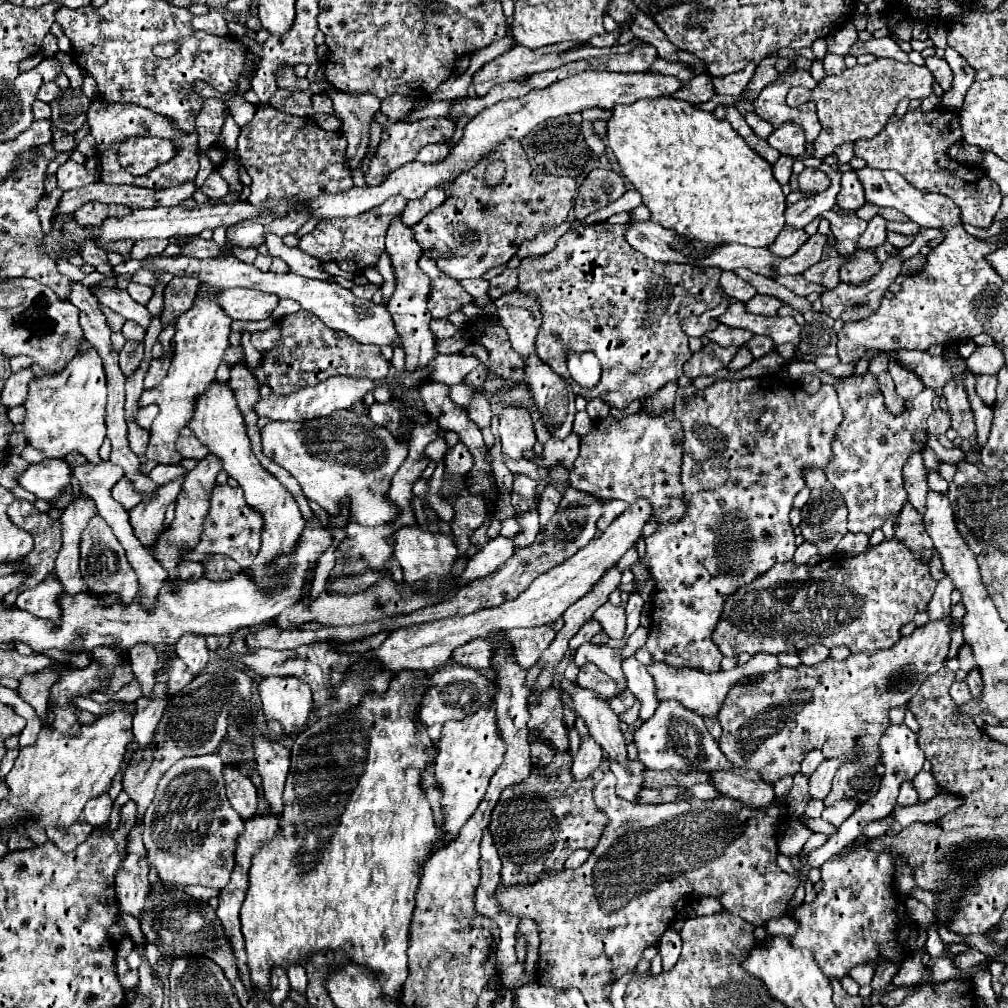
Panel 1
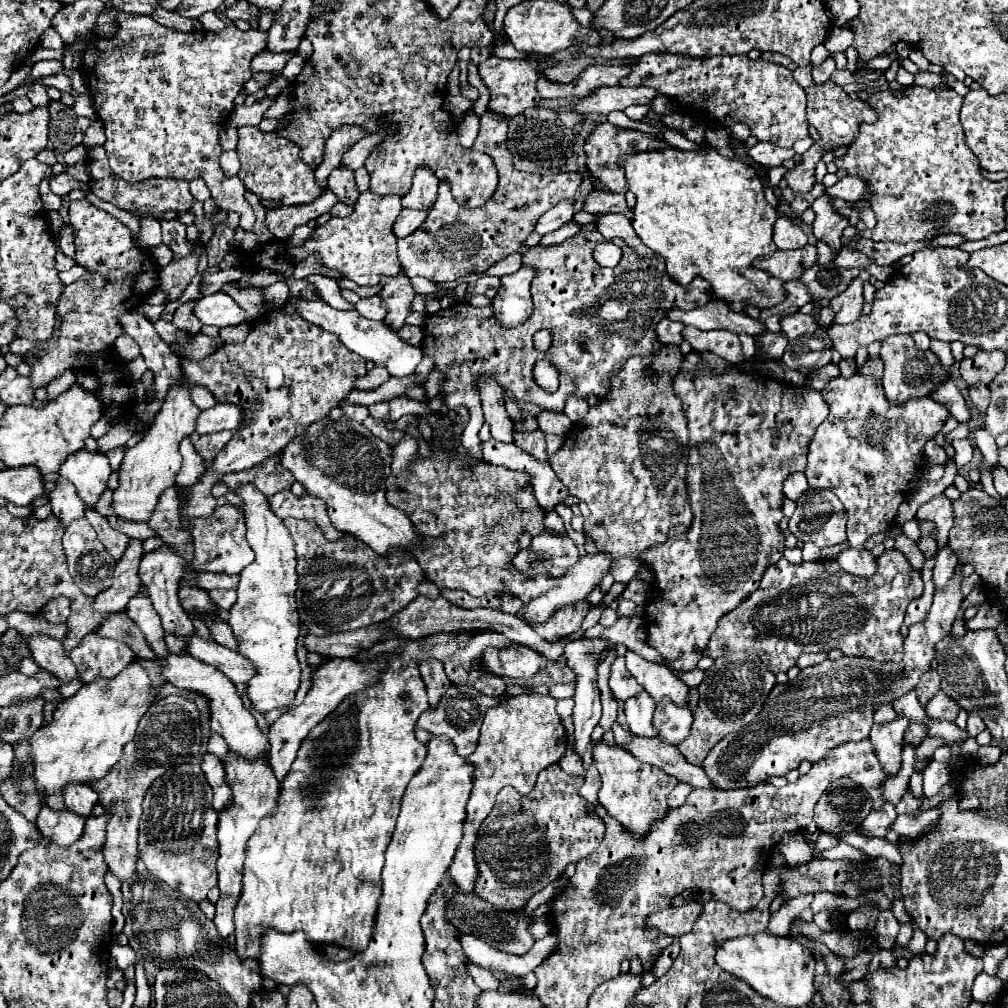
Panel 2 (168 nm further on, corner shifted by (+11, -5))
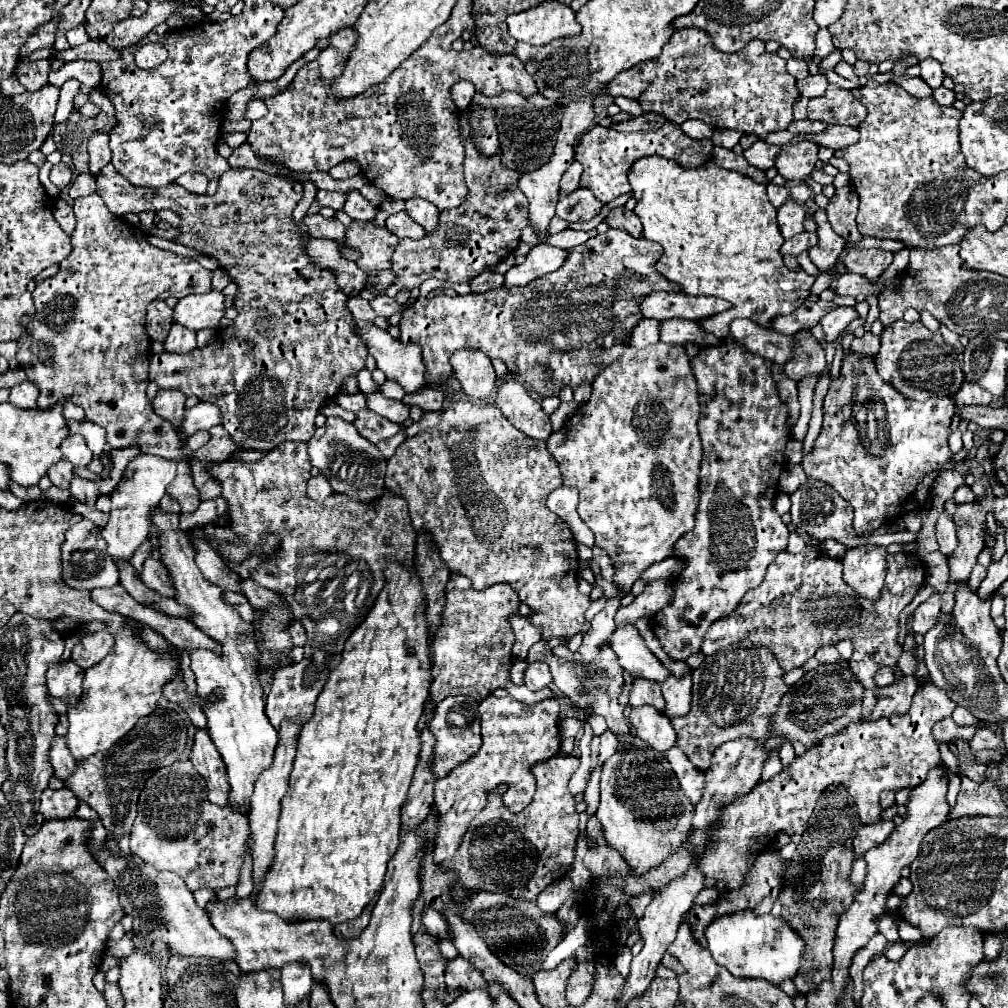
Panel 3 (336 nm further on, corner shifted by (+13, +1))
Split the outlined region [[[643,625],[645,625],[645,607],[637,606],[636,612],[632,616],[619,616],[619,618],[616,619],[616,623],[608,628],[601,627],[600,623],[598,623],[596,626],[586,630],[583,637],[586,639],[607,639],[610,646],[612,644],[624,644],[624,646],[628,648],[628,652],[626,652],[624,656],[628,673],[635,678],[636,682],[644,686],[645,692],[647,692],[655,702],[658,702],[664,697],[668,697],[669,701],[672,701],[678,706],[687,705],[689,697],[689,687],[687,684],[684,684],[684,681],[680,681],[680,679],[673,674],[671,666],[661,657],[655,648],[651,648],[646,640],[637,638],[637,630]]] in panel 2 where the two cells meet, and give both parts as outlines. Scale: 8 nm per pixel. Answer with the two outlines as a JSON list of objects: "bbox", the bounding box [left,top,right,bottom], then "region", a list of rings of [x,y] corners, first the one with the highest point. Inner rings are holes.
[{"bbox":[583,606,671,669],"region":[[[637,606],[632,616],[619,616],[616,623],[608,628],[601,627],[600,623],[586,630],[583,637],[586,639],[607,639],[612,644],[623,645],[631,652],[639,654],[645,660],[664,665],[671,669],[671,666],[663,657],[647,644],[646,640],[637,638],[637,630],[645,625],[645,607]]]},{"bbox":[624,650,689,706],"region":[[[627,650],[624,656],[628,673],[644,686],[645,692],[651,696],[655,702],[664,697],[668,697],[678,706],[685,706],[688,703],[689,687],[680,681],[673,674],[672,669],[655,662],[641,658],[639,654]]]}]

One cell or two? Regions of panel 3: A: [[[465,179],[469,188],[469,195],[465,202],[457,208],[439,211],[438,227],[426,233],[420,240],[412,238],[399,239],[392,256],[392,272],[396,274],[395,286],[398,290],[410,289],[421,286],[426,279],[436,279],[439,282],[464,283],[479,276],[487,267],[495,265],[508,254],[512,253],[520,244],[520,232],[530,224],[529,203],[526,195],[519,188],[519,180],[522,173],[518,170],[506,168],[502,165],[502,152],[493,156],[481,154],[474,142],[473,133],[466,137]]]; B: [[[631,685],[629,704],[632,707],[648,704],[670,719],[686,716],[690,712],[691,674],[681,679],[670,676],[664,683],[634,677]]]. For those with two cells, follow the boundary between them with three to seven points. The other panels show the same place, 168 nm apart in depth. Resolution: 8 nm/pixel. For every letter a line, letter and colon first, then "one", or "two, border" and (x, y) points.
A: one
B: two, border (661, 683), (660, 691), (663, 701), (661, 710)

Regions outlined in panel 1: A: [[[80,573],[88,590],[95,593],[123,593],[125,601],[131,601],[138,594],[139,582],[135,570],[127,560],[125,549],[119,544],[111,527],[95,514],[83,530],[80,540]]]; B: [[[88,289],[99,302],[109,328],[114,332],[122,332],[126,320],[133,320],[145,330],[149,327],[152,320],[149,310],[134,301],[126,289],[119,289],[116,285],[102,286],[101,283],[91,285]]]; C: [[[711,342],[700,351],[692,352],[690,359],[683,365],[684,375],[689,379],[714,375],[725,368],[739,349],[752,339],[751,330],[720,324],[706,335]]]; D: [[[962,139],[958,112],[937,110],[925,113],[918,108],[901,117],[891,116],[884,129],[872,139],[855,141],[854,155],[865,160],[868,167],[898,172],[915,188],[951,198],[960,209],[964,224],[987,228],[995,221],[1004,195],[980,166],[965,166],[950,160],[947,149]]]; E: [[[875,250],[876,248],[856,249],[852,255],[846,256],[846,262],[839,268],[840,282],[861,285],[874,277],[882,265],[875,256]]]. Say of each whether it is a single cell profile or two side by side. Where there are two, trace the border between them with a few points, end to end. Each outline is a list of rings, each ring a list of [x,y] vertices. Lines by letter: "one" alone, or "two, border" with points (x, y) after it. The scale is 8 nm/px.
A: one
B: two, border (100, 305), (103, 304), (111, 308), (125, 320)
C: two, border (711, 342), (713, 341), (722, 347), (735, 345), (739, 348)
D: one
E: one

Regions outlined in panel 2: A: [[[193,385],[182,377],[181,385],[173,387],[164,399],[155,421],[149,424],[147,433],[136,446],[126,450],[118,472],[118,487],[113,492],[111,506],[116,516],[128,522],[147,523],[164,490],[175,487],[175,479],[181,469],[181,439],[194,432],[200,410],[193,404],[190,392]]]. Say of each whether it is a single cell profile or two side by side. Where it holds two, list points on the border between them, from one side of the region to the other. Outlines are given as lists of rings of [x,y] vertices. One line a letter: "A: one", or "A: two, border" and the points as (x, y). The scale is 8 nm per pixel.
A: one

